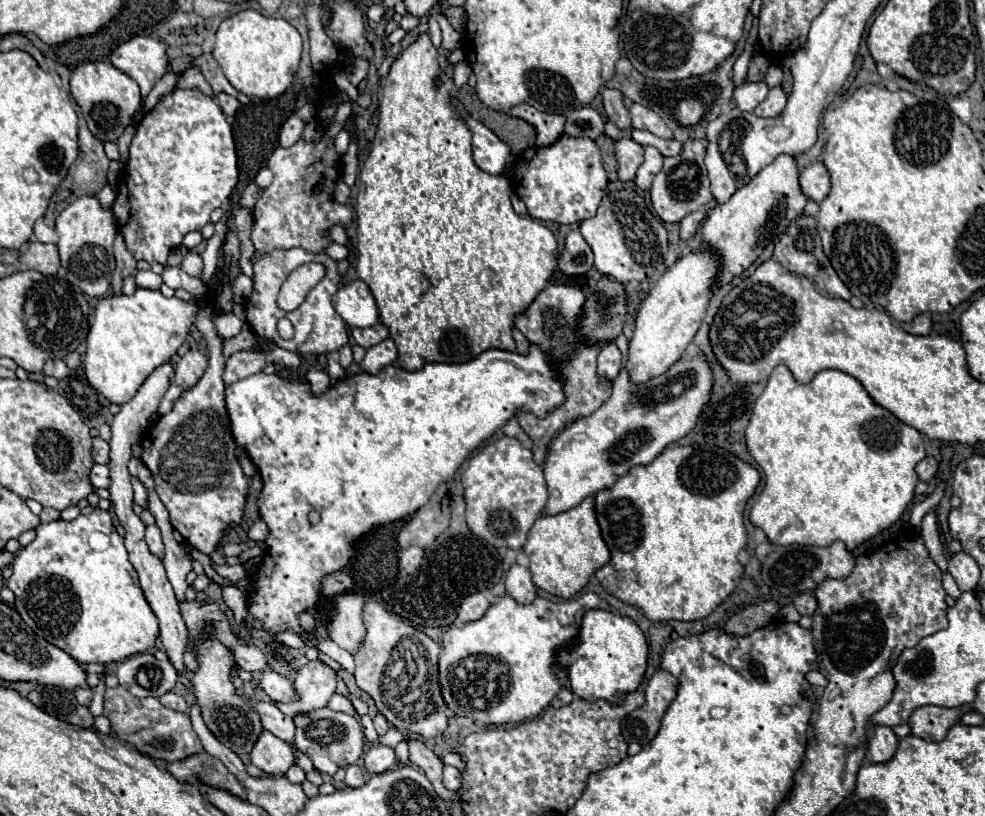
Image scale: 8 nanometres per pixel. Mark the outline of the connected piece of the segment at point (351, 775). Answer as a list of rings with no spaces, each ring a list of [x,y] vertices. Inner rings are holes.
[[[351,764],[351,766],[347,768],[345,784],[347,784],[349,788],[359,788],[359,786],[365,784],[365,774],[363,774],[363,770],[361,770],[357,764]]]

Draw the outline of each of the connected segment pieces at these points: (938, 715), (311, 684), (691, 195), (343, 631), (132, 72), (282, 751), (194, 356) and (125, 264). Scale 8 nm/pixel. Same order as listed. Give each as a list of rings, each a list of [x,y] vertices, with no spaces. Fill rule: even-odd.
[[[921,706],[917,708],[911,718],[909,718],[909,726],[911,726],[911,734],[923,740],[933,740],[933,742],[941,742],[947,734],[947,730],[957,724],[957,718],[961,712],[969,710],[965,708],[939,708],[939,706]]]
[[[313,660],[297,672],[297,678],[295,678],[297,698],[291,700],[289,704],[277,704],[277,708],[289,718],[325,708],[329,698],[335,692],[335,686],[337,686],[335,670],[323,664],[321,660]]]
[[[687,140],[683,144],[683,150],[677,156],[665,158],[661,172],[655,176],[651,192],[649,192],[651,204],[653,204],[653,210],[657,212],[657,216],[665,224],[681,222],[689,212],[693,212],[701,204],[707,204],[709,200],[713,200],[713,194],[709,190],[707,170],[705,170],[705,164],[703,164],[703,150],[705,150],[705,146],[701,146],[701,140],[699,140],[699,148],[693,146],[691,140]]]
[[[337,594],[335,614],[327,626],[333,642],[351,654],[361,648],[361,640],[365,638],[363,606],[365,598],[361,594]]]
[[[135,36],[127,42],[123,42],[113,54],[111,54],[111,62],[115,68],[119,68],[121,72],[125,72],[127,76],[131,76],[139,88],[141,88],[141,96],[147,96],[151,92],[151,88],[155,86],[157,80],[163,78],[163,74],[169,70],[169,56],[167,56],[167,44],[159,38],[153,36]]]
[[[265,730],[251,750],[251,762],[269,776],[283,776],[295,764],[295,756],[287,742]]]
[[[189,350],[175,362],[175,382],[183,388],[191,388],[199,382],[207,368],[207,356],[197,350]]]
[[[117,234],[115,238],[115,260],[117,260],[117,268],[113,272],[113,292],[121,294],[121,282],[125,276],[131,276],[135,272],[135,258],[133,254],[125,248],[125,238],[121,234]]]

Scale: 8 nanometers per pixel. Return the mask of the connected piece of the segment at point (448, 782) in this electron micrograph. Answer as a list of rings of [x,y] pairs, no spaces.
[[[445,766],[443,768],[443,786],[447,788],[447,790],[459,790],[459,786],[461,786],[461,772],[457,770],[457,768],[453,768],[453,766]]]

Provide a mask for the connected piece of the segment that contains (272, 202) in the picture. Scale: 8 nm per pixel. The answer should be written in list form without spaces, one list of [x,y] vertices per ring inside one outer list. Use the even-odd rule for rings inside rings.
[[[327,138],[317,144],[307,144],[299,140],[289,148],[277,148],[269,158],[269,170],[275,174],[273,184],[263,190],[263,196],[253,208],[253,232],[251,240],[255,244],[255,256],[275,250],[301,246],[309,252],[323,252],[329,238],[329,228],[333,224],[351,226],[351,208],[335,204],[331,192],[339,178],[339,156]]]

